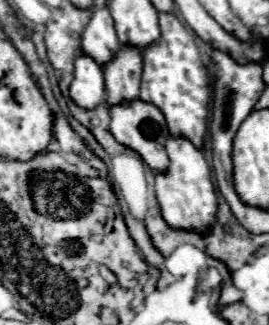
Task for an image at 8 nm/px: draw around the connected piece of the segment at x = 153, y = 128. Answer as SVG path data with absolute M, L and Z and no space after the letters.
M132 99L132 101L118 103L118 105L110 105L110 131L116 137L116 141L140 153L140 157L152 169L158 169L158 171L166 169L168 155L164 149L164 141L168 137L168 125L166 125L162 111L156 105L146 103L142 99Z

